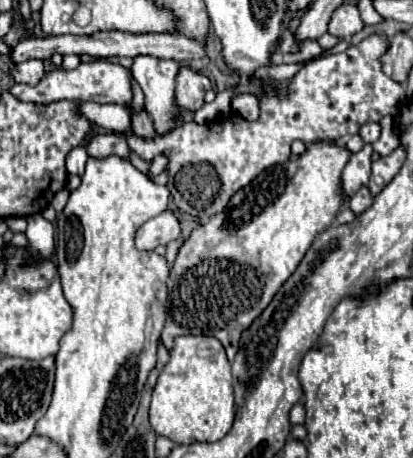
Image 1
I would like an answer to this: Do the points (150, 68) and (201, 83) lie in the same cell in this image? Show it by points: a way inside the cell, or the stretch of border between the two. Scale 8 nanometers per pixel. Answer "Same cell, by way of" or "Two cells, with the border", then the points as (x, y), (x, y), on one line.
Two cells, with the border (181, 64), (178, 74), (175, 78), (176, 107), (178, 107), (178, 109), (181, 112), (194, 112)

